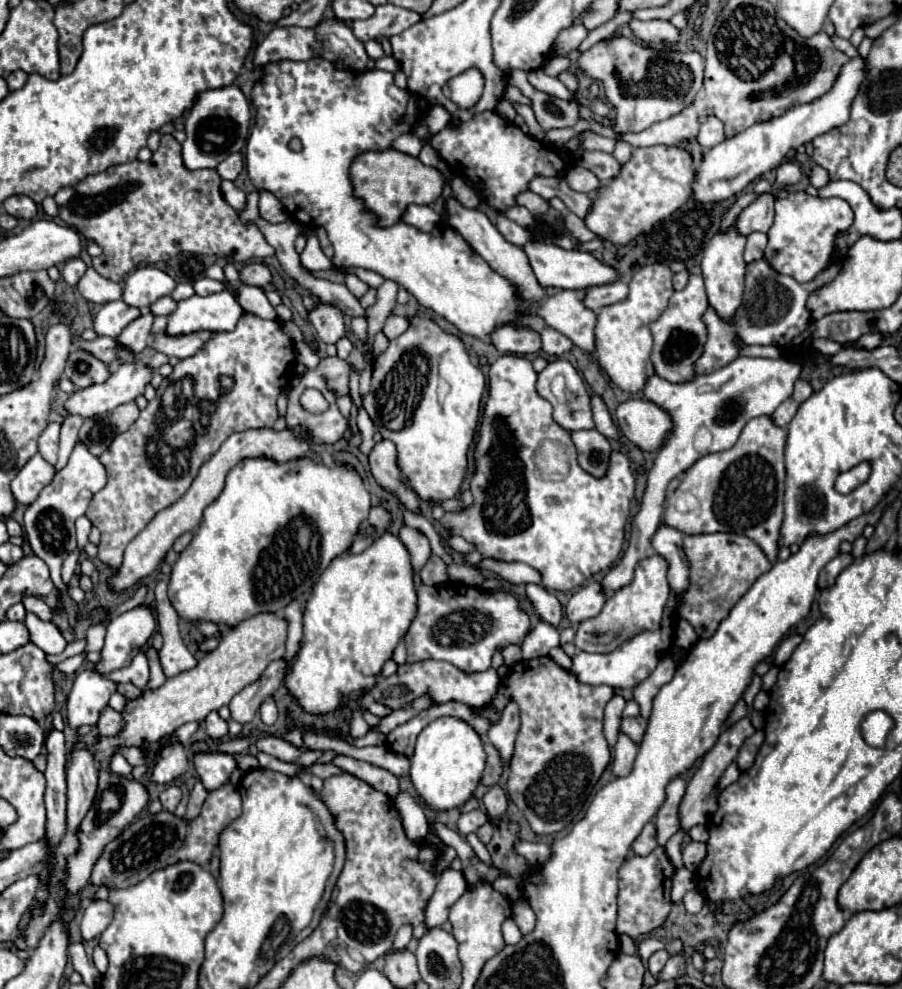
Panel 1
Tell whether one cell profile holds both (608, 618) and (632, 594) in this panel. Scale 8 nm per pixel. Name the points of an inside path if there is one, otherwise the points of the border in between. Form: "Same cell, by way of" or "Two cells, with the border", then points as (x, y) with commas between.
Same cell, by way of (622, 605)

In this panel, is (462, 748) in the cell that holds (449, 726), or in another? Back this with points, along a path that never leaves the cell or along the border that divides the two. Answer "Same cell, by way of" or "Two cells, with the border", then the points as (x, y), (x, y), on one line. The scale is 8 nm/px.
Same cell, by way of (458, 731)

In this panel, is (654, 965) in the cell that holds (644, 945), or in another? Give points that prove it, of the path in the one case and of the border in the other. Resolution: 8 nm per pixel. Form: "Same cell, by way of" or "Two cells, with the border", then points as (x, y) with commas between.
Two cells, with the border (645, 963), (646, 960), (649, 960), (649, 957), (651, 957), (651, 955), (655, 953), (655, 951), (665, 950)

